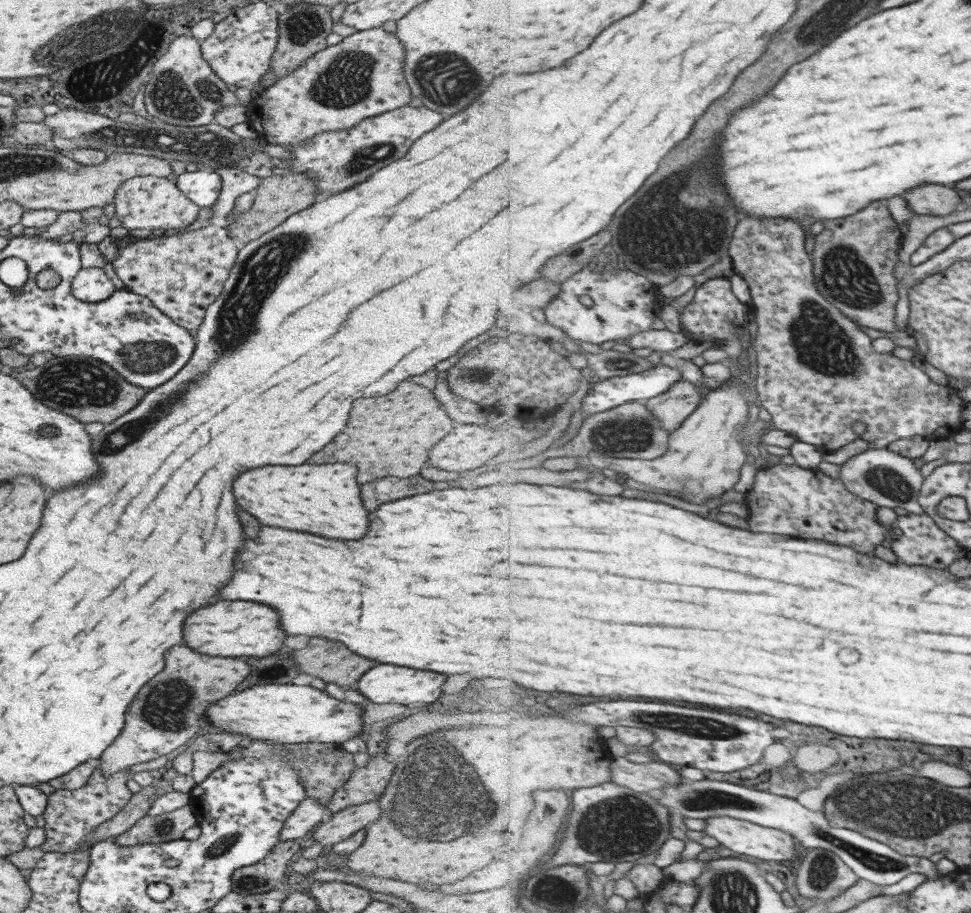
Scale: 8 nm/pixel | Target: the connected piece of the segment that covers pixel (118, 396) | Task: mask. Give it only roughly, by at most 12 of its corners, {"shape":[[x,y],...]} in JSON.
{"shape":[[94,358],[12,372],[36,400],[105,426],[147,389]]}

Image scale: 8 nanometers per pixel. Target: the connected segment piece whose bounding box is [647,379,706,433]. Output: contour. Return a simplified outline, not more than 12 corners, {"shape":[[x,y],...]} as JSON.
{"shape":[[683,379],[647,404],[673,433],[698,411],[706,390]]}

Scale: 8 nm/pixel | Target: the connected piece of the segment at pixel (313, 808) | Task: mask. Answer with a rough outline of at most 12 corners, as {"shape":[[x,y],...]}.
{"shape":[[300,802],[286,818],[279,840],[294,840],[322,822],[326,804]]}

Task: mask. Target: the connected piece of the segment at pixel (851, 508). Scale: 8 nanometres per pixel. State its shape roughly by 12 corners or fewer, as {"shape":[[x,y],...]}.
{"shape":[[762,468],[751,530],[876,555],[878,502],[816,468]]}

